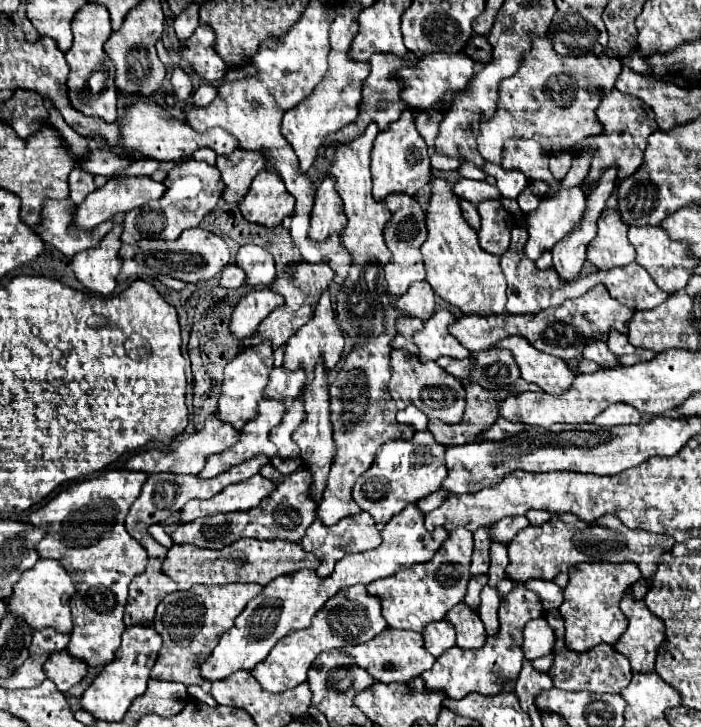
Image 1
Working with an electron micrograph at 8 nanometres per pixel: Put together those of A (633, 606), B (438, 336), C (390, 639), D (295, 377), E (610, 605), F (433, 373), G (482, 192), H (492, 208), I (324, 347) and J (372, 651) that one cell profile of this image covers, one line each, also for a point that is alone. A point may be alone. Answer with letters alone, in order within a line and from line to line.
A
B
C J
D
E
F
G
H
I

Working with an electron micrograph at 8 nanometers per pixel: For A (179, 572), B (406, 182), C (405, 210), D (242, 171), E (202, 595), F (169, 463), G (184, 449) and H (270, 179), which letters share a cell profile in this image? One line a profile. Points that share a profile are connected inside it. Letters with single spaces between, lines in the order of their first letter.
A
B
C
D
E
F G
H

